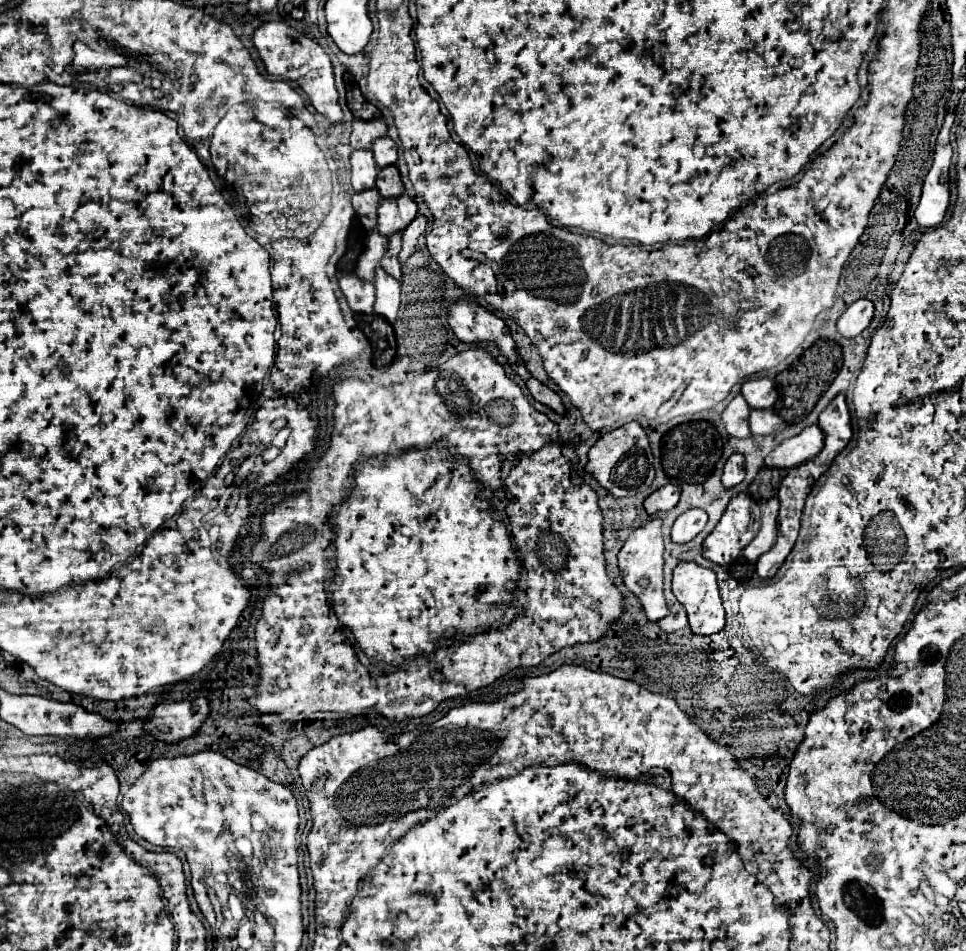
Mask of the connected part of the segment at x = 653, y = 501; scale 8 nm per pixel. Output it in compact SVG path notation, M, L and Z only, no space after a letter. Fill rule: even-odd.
M667 484L667 486L655 490L651 496L647 496L645 510L647 510L647 514L655 514L655 512L675 508L677 502L679 502L679 488L673 484Z

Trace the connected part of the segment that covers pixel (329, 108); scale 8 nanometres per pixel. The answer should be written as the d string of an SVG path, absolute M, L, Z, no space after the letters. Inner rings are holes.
M267 22L255 30L253 44L259 50L259 56L265 62L265 68L269 74L283 76L285 80L295 80L301 86L301 90L309 96L313 108L321 112L331 124L337 124L343 120L343 112L337 102L331 60L315 40L309 40L307 36L303 36L301 32L297 32L295 28L283 22Z

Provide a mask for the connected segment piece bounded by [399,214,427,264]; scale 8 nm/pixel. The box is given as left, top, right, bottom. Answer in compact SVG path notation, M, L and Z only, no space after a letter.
M417 214L417 218L403 230L403 250L399 252L399 262L401 262L401 264L415 252L419 236L425 234L425 226L427 226L425 216Z

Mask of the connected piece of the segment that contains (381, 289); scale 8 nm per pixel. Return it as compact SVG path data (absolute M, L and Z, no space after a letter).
M377 268L377 276L375 276L375 314L383 316L389 324L395 324L397 320L397 312L401 306L401 284L391 278L387 272L383 272L383 268Z

